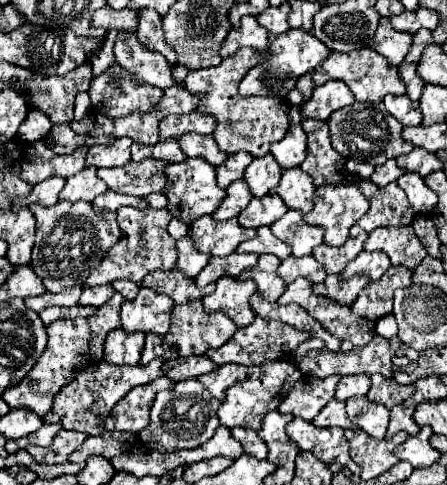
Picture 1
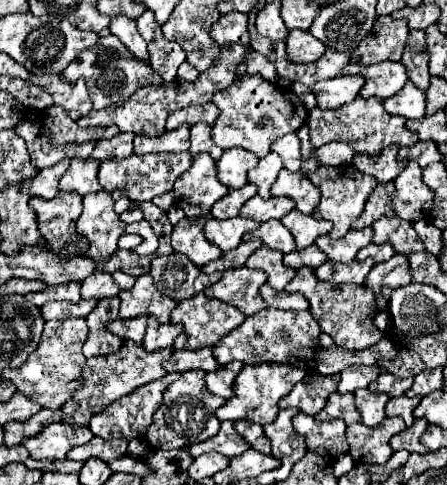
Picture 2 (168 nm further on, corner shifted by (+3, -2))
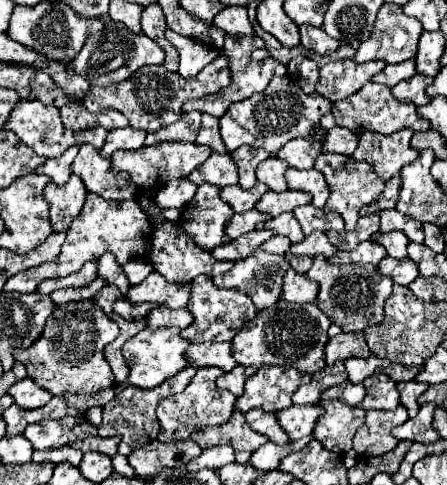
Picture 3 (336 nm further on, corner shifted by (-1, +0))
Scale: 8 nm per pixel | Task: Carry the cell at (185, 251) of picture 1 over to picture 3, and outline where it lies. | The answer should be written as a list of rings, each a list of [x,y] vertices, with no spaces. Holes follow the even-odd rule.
[[[201,184],[181,214],[183,230],[195,236],[195,242],[203,250],[213,250],[215,246],[229,242],[225,224],[233,216],[233,210],[221,200],[219,192],[221,190],[213,184]]]

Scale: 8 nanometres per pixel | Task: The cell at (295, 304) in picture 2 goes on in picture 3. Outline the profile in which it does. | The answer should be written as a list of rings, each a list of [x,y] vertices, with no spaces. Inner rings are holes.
[[[293,268],[287,270],[285,284],[283,284],[283,300],[287,302],[313,302],[317,298],[319,284],[309,280],[305,274],[295,272]]]

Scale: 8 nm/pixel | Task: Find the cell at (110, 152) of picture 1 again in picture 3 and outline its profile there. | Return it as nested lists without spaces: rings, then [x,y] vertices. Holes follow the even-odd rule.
[[[127,126],[127,128],[119,128],[119,130],[111,130],[107,136],[105,146],[101,148],[103,156],[111,156],[117,150],[137,150],[143,146],[147,132]]]

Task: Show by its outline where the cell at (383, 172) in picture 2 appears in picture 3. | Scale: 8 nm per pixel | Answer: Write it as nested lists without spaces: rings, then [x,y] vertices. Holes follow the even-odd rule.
[[[411,128],[393,132],[389,136],[367,130],[359,136],[359,146],[353,158],[359,162],[369,162],[379,178],[389,180],[401,172],[405,164],[411,164],[419,156],[419,150],[409,146],[411,136]]]

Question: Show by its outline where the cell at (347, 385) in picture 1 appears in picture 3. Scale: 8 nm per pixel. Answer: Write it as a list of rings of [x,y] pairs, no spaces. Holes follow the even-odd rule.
[[[369,356],[369,358],[349,358],[349,360],[345,360],[345,366],[347,366],[347,372],[349,372],[349,380],[351,382],[363,382],[367,376],[371,376],[371,372],[375,372],[383,364],[385,364],[385,360],[379,360],[375,356]]]

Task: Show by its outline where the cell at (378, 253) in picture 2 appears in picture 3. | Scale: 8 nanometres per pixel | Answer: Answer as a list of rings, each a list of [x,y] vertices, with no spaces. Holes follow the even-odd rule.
[[[399,230],[387,232],[387,234],[377,232],[377,234],[373,236],[373,240],[379,242],[381,246],[385,246],[385,250],[387,250],[387,254],[389,254],[391,258],[405,258],[405,256],[407,256],[409,238],[407,238],[403,232],[399,232]]]

